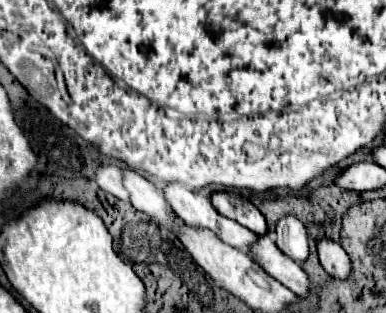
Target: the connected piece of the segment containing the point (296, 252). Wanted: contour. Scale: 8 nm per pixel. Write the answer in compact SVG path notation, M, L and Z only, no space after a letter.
M285 216L277 222L277 248L295 262L305 262L309 256L309 240L305 224L293 216Z

